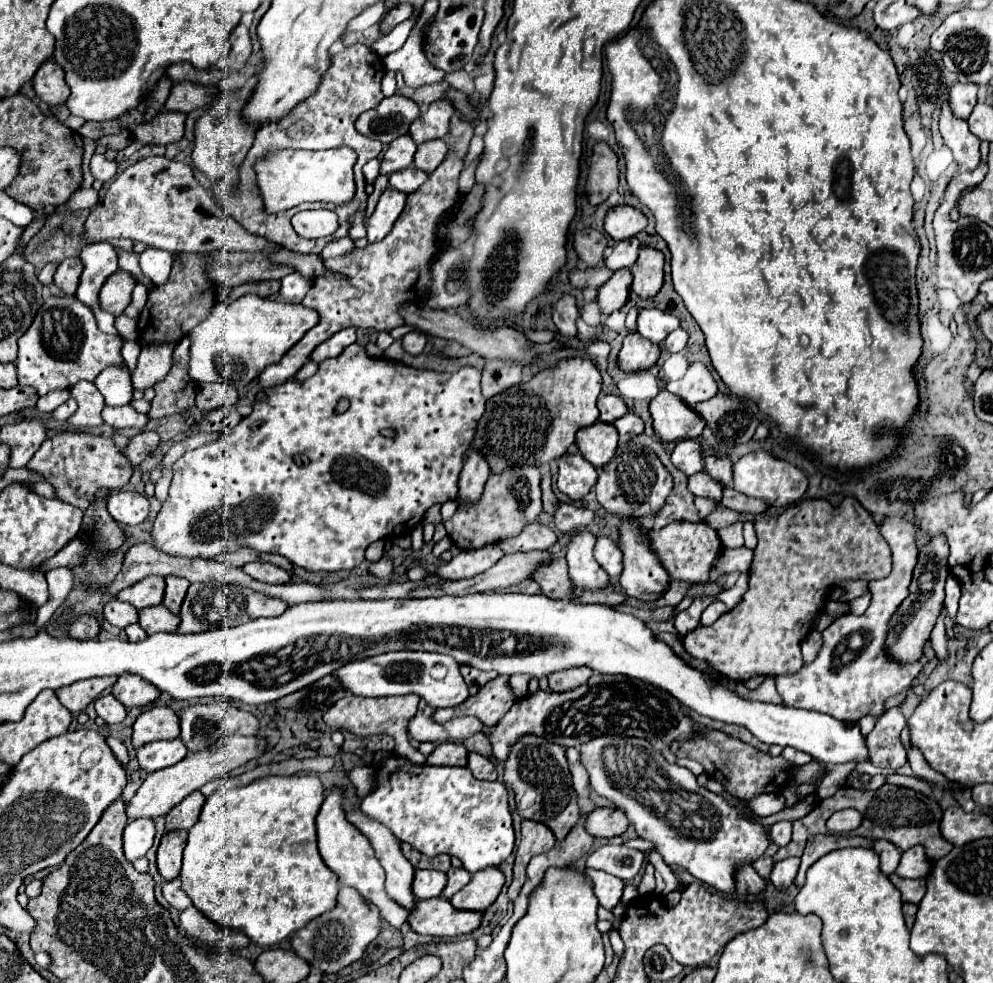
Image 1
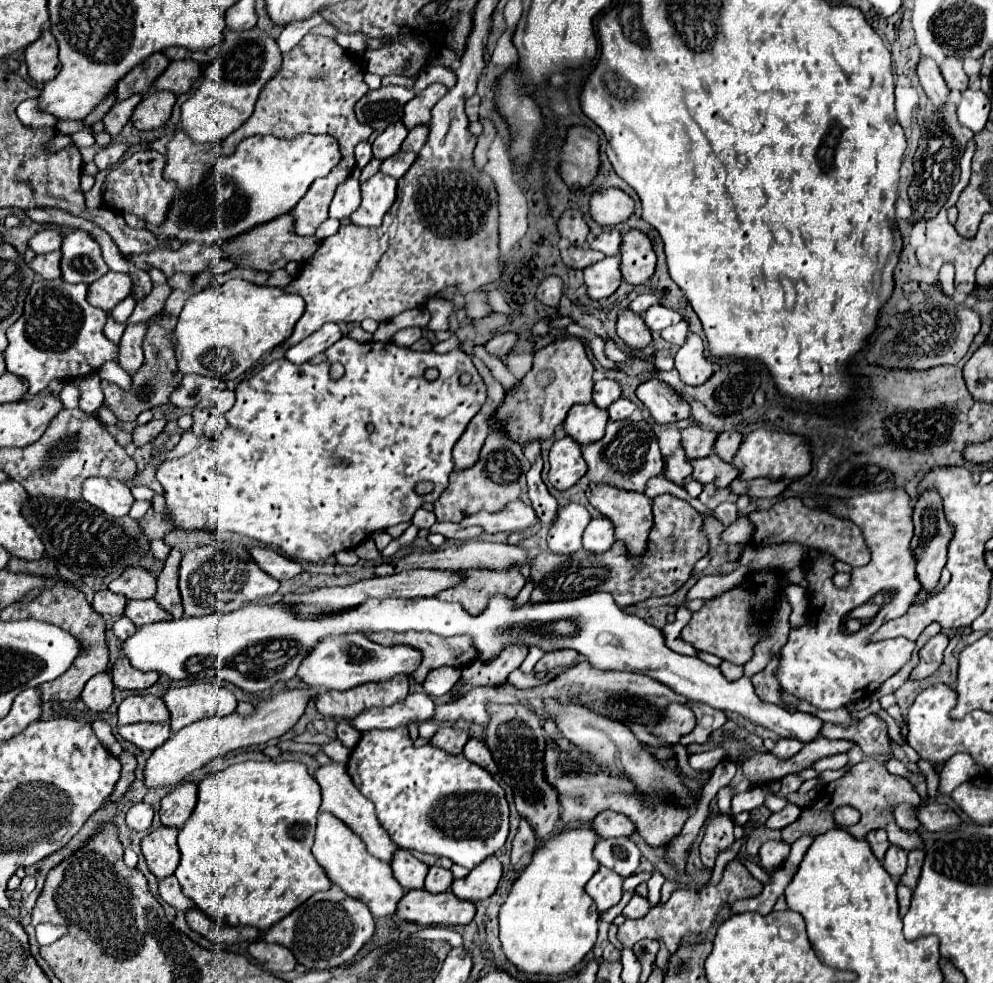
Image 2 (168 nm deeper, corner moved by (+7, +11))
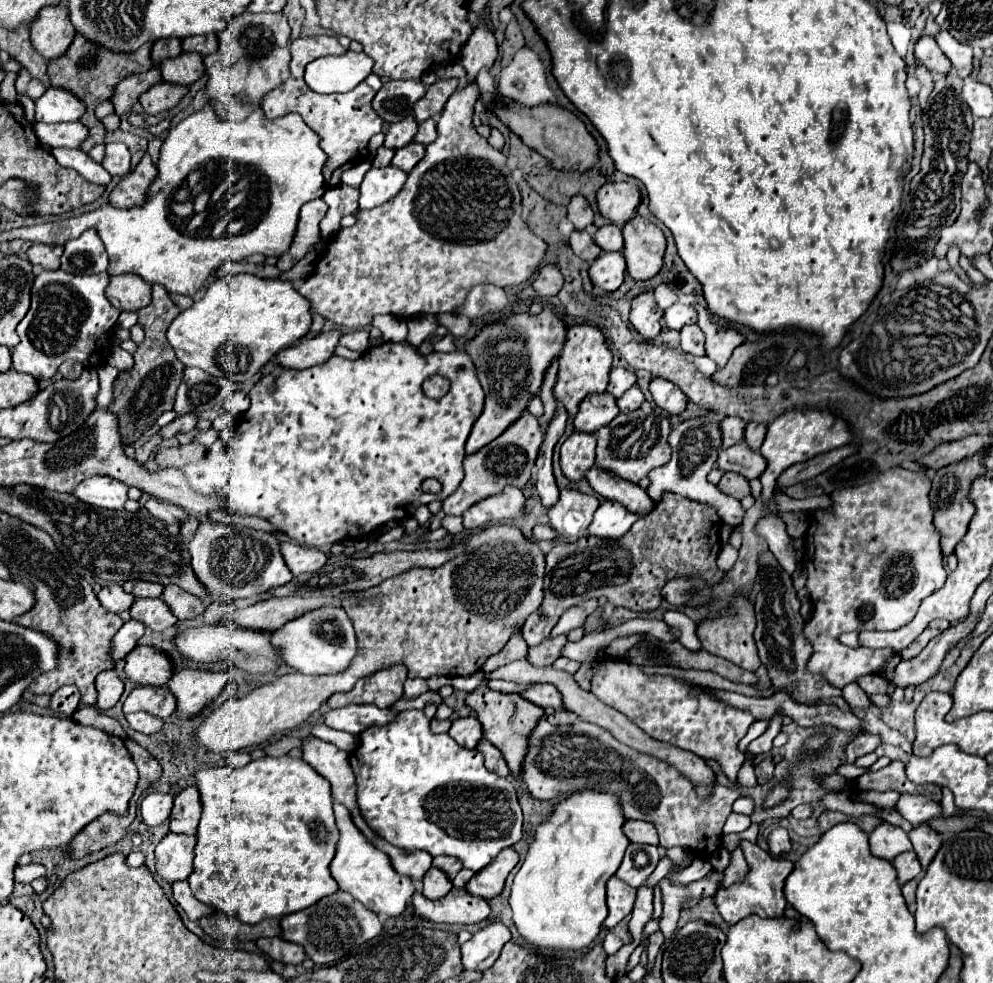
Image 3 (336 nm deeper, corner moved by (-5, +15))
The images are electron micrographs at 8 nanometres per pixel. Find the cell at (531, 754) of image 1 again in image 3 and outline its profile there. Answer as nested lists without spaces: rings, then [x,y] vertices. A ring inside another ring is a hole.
[[[482,682],[476,690],[472,690],[466,696],[466,704],[478,714],[478,720],[486,732],[486,738],[502,752],[510,772],[514,774],[514,778],[518,778],[520,764],[522,764],[526,744],[528,744],[528,732],[532,732],[532,728],[536,726],[536,720],[540,720],[540,716],[544,716],[544,710],[540,706],[520,698],[518,694],[502,694],[502,692],[490,690],[486,682]]]

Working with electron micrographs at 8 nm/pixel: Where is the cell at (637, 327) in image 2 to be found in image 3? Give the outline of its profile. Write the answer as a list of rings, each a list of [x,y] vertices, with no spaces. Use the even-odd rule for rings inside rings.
[[[644,292],[632,300],[630,322],[644,338],[656,338],[660,334],[662,310],[654,300],[654,292]]]

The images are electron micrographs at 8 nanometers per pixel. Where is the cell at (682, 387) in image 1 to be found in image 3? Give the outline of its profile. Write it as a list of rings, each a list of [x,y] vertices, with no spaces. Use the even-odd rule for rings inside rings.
[[[698,303],[692,304],[698,314],[698,326],[706,334],[706,356],[716,360],[718,368],[724,368],[732,350],[744,342],[744,336],[726,322],[712,320],[710,312]]]

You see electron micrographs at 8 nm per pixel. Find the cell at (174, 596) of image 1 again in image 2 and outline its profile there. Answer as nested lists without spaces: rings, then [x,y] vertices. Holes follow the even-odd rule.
[[[172,550],[164,562],[162,572],[158,574],[158,592],[156,592],[156,602],[168,610],[174,618],[182,618],[182,602],[180,602],[180,592],[178,592],[178,568],[180,568],[182,554],[178,550]]]

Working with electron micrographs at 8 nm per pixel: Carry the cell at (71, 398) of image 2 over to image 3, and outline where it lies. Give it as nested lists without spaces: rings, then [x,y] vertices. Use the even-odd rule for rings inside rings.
[[[102,364],[96,368],[98,376],[100,376],[100,396],[98,396],[98,408],[106,410],[106,406],[110,404],[112,400],[112,384],[118,376],[118,370],[110,364]]]

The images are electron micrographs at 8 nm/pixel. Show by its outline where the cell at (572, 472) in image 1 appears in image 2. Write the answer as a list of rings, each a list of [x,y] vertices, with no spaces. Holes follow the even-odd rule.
[[[570,436],[556,440],[550,448],[550,472],[548,480],[558,490],[572,488],[586,474],[586,462],[580,452],[580,444]]]

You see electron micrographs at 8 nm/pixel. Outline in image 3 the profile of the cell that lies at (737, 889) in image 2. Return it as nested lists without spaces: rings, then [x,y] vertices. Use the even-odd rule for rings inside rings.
[[[736,848],[732,854],[730,854],[730,864],[728,868],[724,870],[724,880],[722,880],[722,888],[728,888],[728,884],[734,884],[736,880],[744,878],[746,876],[746,870],[748,870],[748,864],[744,860],[744,854],[740,848]]]

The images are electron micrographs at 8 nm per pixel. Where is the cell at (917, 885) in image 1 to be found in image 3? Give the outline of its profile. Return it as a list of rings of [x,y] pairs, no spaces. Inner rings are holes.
[[[920,824],[908,832],[908,838],[914,846],[914,852],[918,854],[922,870],[926,870],[928,864],[932,862],[932,858],[936,856],[940,844],[944,842],[944,836],[938,834],[936,830],[932,830],[928,824]]]

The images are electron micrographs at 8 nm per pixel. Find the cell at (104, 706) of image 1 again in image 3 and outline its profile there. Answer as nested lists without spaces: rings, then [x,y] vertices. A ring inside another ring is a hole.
[[[106,670],[106,672],[100,672],[96,676],[96,692],[98,692],[98,708],[100,710],[108,710],[112,708],[120,696],[122,696],[122,690],[124,690],[124,684],[122,680],[118,678],[116,670]]]

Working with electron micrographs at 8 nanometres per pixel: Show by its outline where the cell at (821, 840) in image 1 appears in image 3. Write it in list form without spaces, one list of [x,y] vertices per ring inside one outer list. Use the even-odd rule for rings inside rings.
[[[742,842],[740,848],[744,850],[746,862],[748,862],[748,876],[744,876],[740,882],[728,886],[728,888],[720,888],[714,896],[714,904],[718,914],[722,916],[722,920],[726,924],[736,924],[746,916],[758,914],[760,918],[780,918],[786,910],[786,900],[784,900],[784,880],[788,878],[788,872],[792,872],[794,864],[786,862],[784,858],[774,858],[768,852],[760,850],[756,844],[752,842]]]

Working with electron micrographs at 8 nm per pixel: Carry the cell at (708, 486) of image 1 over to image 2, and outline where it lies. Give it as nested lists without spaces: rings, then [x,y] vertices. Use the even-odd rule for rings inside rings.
[[[710,454],[700,460],[692,460],[692,478],[700,484],[714,484],[716,488],[726,488],[734,478],[738,478],[738,472],[732,464],[720,462],[716,454]]]

